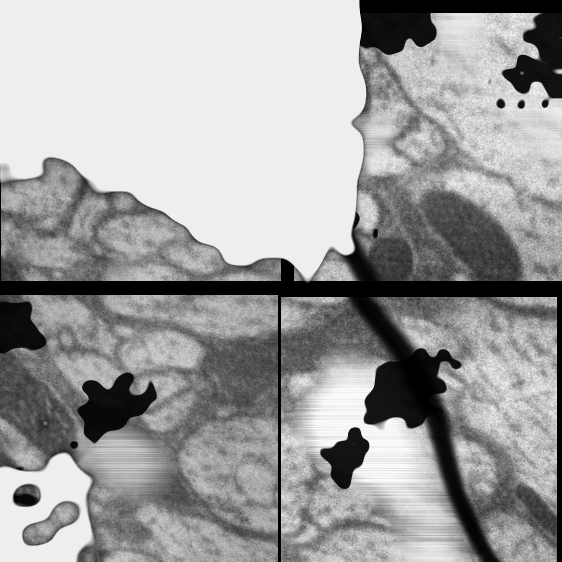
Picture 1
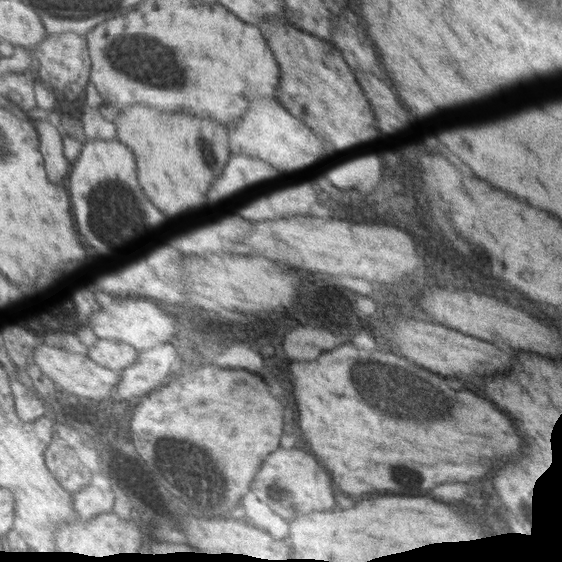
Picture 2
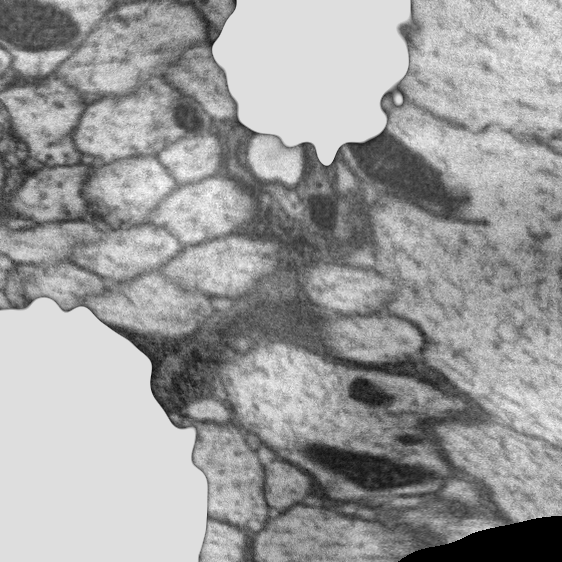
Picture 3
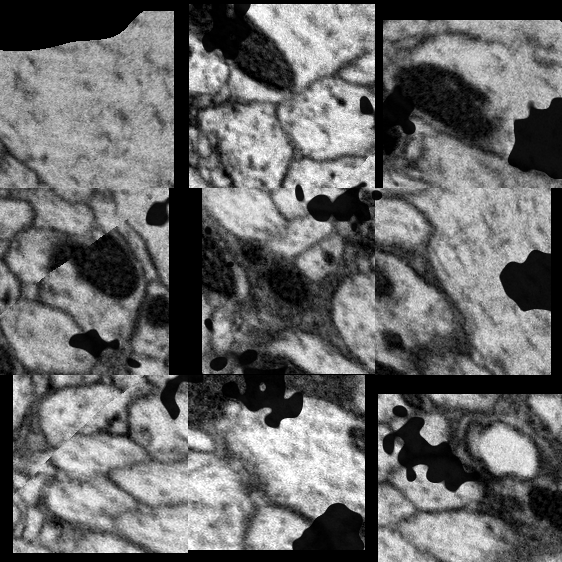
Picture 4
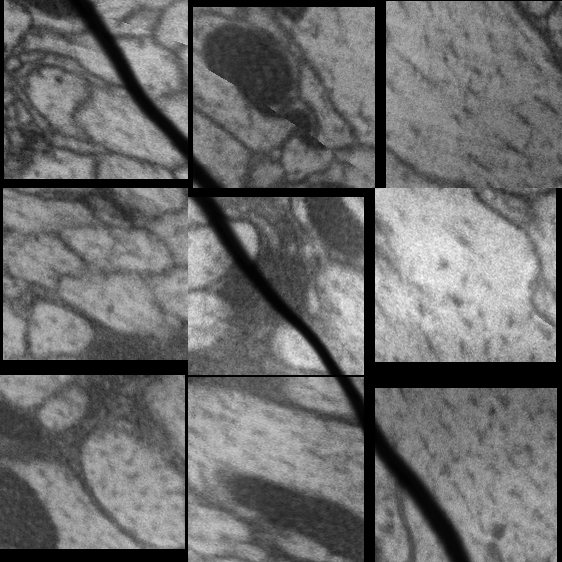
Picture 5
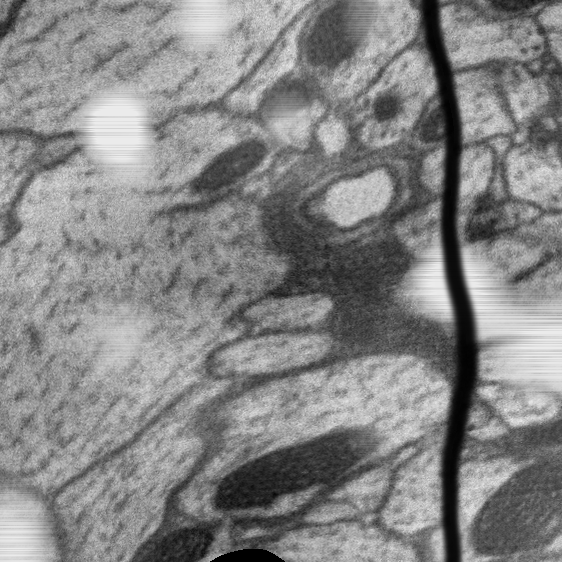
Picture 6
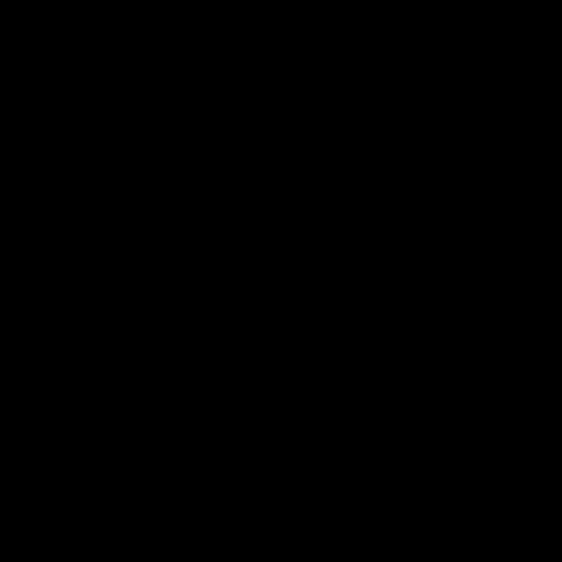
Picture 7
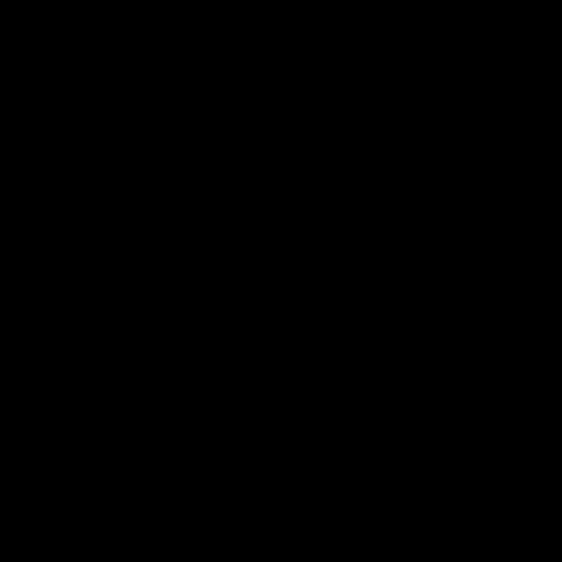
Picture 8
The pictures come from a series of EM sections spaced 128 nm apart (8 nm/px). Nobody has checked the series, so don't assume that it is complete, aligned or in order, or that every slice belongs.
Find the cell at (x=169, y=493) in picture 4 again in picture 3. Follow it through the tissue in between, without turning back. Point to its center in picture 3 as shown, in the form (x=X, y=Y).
(x=123, y=254)

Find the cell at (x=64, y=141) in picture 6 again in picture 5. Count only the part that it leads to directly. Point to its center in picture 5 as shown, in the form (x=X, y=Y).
(x=515, y=208)

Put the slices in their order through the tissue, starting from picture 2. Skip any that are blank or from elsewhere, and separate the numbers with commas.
2, 1, 4, 3, 5, 6

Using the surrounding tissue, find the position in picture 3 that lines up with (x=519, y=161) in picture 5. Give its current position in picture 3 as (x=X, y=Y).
(x=526, y=79)

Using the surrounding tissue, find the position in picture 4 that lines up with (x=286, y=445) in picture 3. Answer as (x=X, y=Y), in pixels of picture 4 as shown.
(x=266, y=485)

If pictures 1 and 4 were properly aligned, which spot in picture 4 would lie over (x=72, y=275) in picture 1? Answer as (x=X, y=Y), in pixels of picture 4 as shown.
(x=39, y=496)

